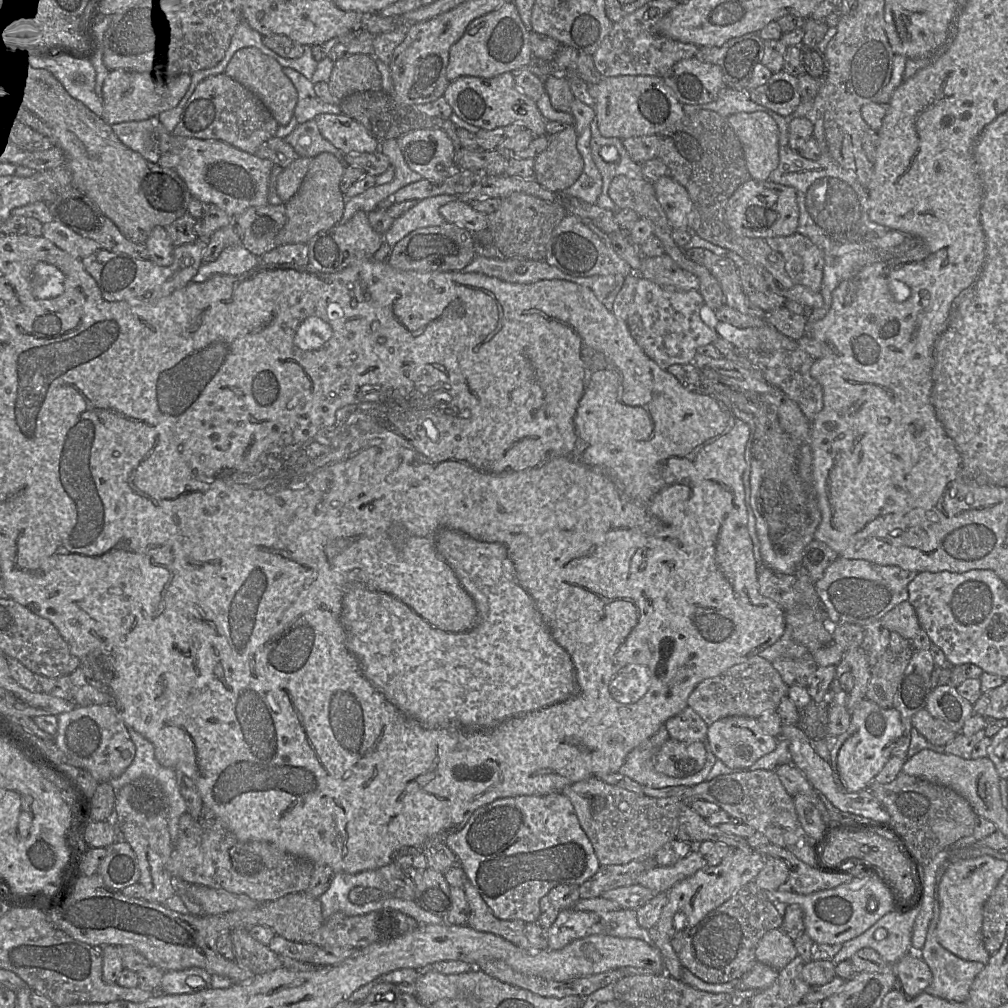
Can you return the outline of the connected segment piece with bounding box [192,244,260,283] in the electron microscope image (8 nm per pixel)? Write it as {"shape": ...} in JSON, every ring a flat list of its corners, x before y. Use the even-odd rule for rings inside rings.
{"shape":[[234,245,226,248,215,261,202,263,192,281,201,283,216,274,240,275,259,263,259,257,252,254,243,245]]}

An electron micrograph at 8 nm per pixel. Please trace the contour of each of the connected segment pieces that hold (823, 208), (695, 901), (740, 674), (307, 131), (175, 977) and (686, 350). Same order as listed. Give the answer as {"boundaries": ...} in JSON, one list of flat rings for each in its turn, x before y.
{"boundaries":[[[723,87,714,101,697,105,684,104,683,110,685,114,711,110,725,118,738,112,761,111,767,113,775,121,779,130,779,163,767,180,793,187,796,190,799,206,797,232,808,237,820,248,825,259,820,290,824,299,823,305,812,311,807,321,808,325,826,316,832,304,832,293,842,281,854,276,868,264,902,258,909,249,914,248,912,245,918,239,910,234,879,225,869,219,867,188,859,183,854,171,843,168,830,157,824,134,824,100,821,95,815,96,811,110,805,115,805,118,813,124,812,137,815,138,821,150,821,157,816,161,802,157,789,147,789,118,753,102,749,97,749,91]],[[756,831,747,838,747,843,750,847,731,849,720,864,702,868,692,876,676,883,667,892,668,901,663,907,656,924,657,930,671,940,679,934,678,930,690,930,709,912,729,900,741,887,754,881,764,866,764,856,754,850,754,848,770,842,765,835]],[[755,655,715,677,701,681,690,694,688,706,708,726,727,716,757,718,764,711,776,711,780,700,787,696,788,688,772,663]],[[315,120,299,124,283,140,291,145,300,157,312,159,321,153,330,153,339,159,344,158,344,154,321,135]],[[203,968,165,971,160,989,164,994,192,994,211,988,212,975]],[[631,273,616,296,612,313,626,323,644,353,667,370,674,364,692,363,698,347,711,344,718,338,716,329,711,329,701,319,703,305,704,299,698,290,668,290,638,273]]]}

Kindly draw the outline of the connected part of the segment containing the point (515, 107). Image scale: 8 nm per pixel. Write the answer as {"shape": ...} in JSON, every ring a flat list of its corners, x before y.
{"shape":[[505,72,491,78,459,77,449,82,443,97,455,115,480,129,493,130,510,124,521,124,535,137,546,135,548,121,539,111,536,102,517,88,514,73]]}

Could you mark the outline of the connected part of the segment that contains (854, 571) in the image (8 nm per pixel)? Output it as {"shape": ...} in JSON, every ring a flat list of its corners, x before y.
{"shape":[[838,557,815,583,815,588,828,618,833,623,853,623,863,627,880,621,896,605,907,601,908,584,918,573,894,565,879,565,864,559]]}

